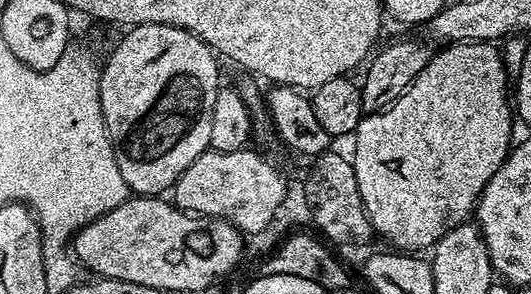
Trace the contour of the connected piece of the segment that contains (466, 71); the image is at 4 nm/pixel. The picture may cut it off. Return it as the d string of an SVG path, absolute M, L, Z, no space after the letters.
M458 42L448 44L441 52L433 53L432 59L422 68L422 72L406 88L406 92L387 110L379 110L377 114L365 114L356 125L354 139L356 147L350 153L350 161L354 168L354 176L358 180L358 192L362 192L362 204L368 214L373 231L380 234L388 242L393 242L395 249L400 252L424 252L436 245L444 234L450 232L460 223L467 223L470 215L475 211L476 201L486 188L490 176L502 168L510 147L513 145L512 122L514 123L514 106L510 101L510 75L504 68L501 51L491 42Z

